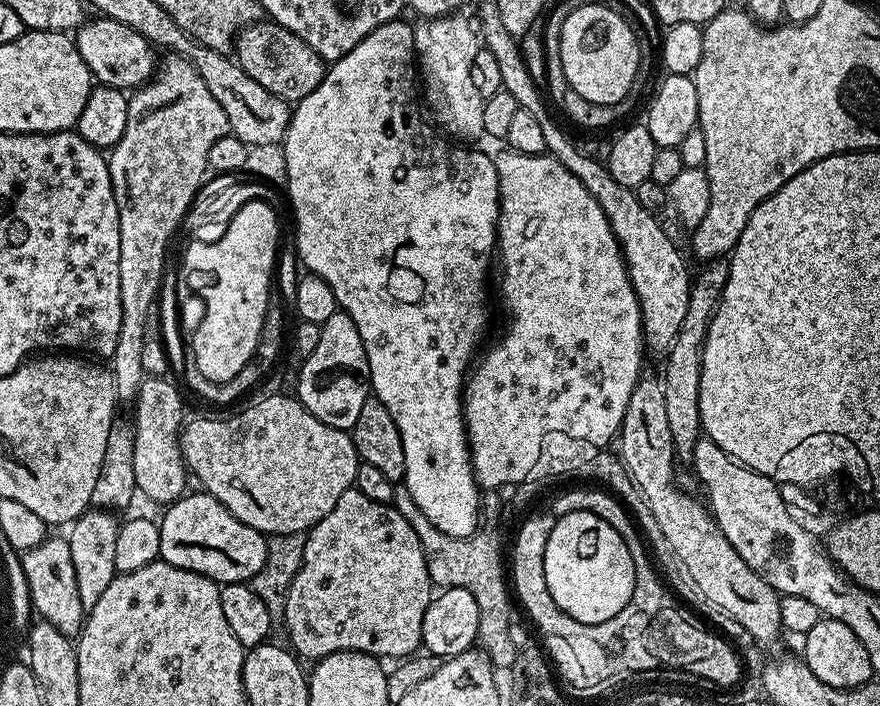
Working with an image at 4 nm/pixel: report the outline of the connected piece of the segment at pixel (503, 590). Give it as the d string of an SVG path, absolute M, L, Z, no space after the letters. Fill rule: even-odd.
M488 494L483 497L482 527L473 532L471 536L466 538L447 536L442 534L442 530L438 530L438 526L433 524L428 524L426 528L428 532L426 530L421 531L418 536L418 542L422 542L426 566L428 567L428 573L433 585L440 590L445 588L465 588L470 590L470 594L474 594L474 598L478 602L480 614L504 612L504 608L514 608L514 600L510 595L510 584L506 579L506 556L505 553L504 556L500 553L500 528L496 525L500 520L500 512L498 510L500 504L492 496L495 495Z

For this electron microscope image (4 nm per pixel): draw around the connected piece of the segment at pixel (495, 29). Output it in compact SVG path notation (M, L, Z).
M488 6L484 12L484 30L482 29L482 44L487 52L494 54L495 60L498 61L498 71L502 73L502 82L504 83L503 91L514 94L514 98L520 104L520 107L530 110L530 114L534 114L535 120L542 125L542 135L546 138L546 146L548 152L558 162L562 162L562 166L566 166L566 170L570 170L570 174L574 174L578 178L578 182L582 182L582 186L586 186L586 190L590 190L590 194L594 194L594 202L598 202L598 206L602 206L602 214L606 214L606 218L610 222L610 230L614 230L614 238L620 243L620 249L624 255L624 265L628 268L628 277L636 291L636 297L640 303L640 318L644 330L644 344L659 358L664 358L672 348L675 338L681 329L682 322L685 321L687 303L690 302L690 292L692 288L693 277L688 276L688 264L684 261L682 253L676 249L674 241L668 237L668 232L659 224L657 213L646 210L636 197L635 191L626 186L622 186L619 182L614 182L614 178L610 174L607 163L595 160L594 158L586 158L576 149L574 140L571 140L554 121L548 117L548 112L544 109L544 100L541 89L536 87L535 82L530 78L530 74L526 70L526 62L520 57L520 46L517 39L513 38L506 28L500 24L495 7Z

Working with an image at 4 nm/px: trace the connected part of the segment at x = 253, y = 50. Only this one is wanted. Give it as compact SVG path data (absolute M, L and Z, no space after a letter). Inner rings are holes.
M275 22L264 23L247 24L237 35L234 59L240 68L246 70L246 74L250 74L258 86L266 86L270 94L289 102L298 102L318 90L326 71L326 61L314 50L310 50L310 46L306 46L298 34Z

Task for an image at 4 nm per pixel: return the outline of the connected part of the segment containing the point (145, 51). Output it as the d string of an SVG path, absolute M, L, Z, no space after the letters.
M107 18L95 19L85 19L74 32L78 54L82 54L82 62L86 62L93 77L105 88L135 90L141 84L148 83L158 63L153 45L142 34L130 30L130 26L122 26L122 22Z

